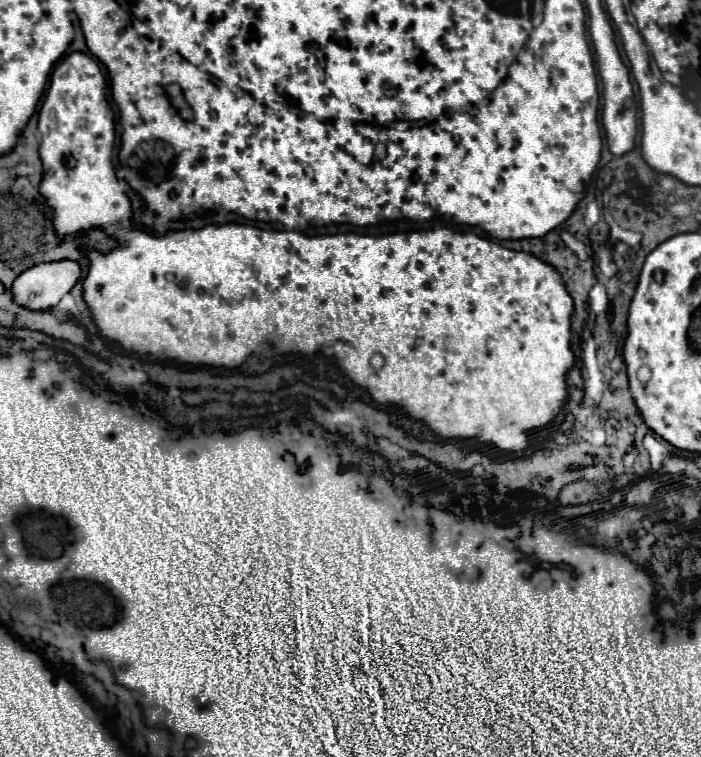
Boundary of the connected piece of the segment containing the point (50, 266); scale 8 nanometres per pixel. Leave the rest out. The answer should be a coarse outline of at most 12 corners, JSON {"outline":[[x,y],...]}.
{"outline":[[76,261],[40,263],[12,283],[14,303],[52,309],[80,279]]}

